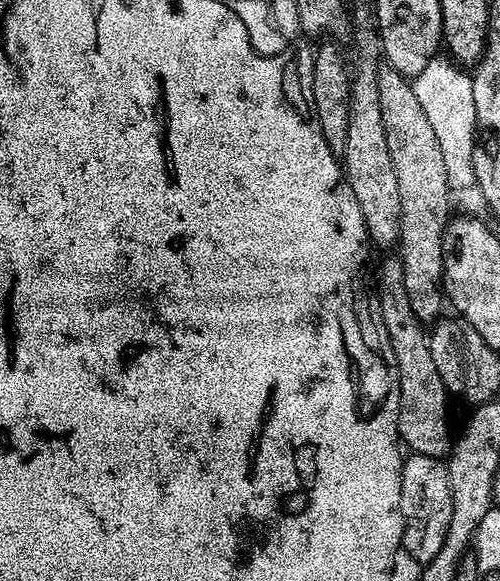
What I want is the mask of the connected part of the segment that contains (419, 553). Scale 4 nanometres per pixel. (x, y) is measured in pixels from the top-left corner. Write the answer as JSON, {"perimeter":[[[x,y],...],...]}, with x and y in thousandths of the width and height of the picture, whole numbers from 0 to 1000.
{"perimeter":[[[828,778],[808,787],[798,880],[806,890],[802,940],[810,954],[814,947],[816,957],[832,960],[838,971],[862,967],[866,957],[882,950],[882,936],[890,936],[890,923],[898,916],[898,895],[906,881],[898,819],[892,800],[880,790]]]}

